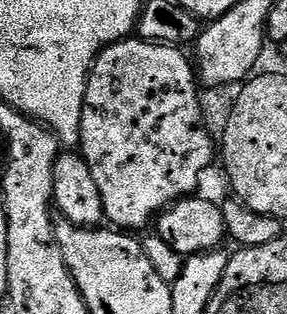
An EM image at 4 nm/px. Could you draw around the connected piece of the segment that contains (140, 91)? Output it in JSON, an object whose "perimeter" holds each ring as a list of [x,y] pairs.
{"perimeter":[[[127,38],[115,44],[109,44],[94,60],[94,64],[90,67],[90,77],[86,79],[86,97],[84,98],[84,110],[80,122],[80,130],[82,131],[80,154],[88,162],[88,170],[92,170],[96,190],[100,190],[100,202],[104,202],[106,220],[115,229],[125,230],[130,234],[141,233],[146,230],[141,230],[141,228],[146,228],[149,224],[151,227],[170,205],[177,204],[179,200],[184,200],[187,196],[195,195],[201,172],[209,169],[216,160],[215,137],[211,136],[202,120],[200,84],[196,79],[196,68],[191,57],[189,60],[182,52],[185,51],[173,44],[149,44],[137,38]]]}

